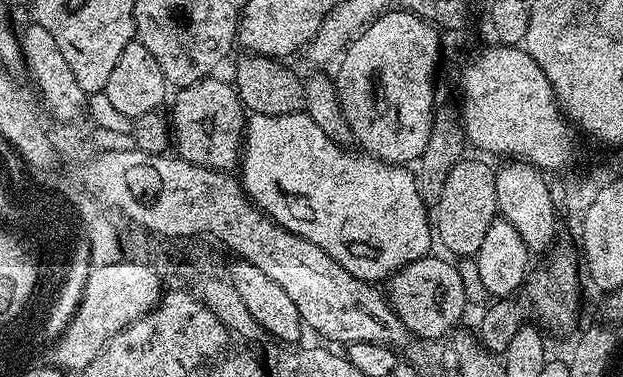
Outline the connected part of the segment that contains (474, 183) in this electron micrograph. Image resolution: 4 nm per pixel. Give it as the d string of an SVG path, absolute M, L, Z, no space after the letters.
M487 159L484 160L459 160L454 170L450 170L446 186L442 186L442 198L438 198L434 205L434 232L439 247L441 244L445 253L453 252L448 254L456 258L475 257L485 239L486 230L498 218L496 168L488 165Z

